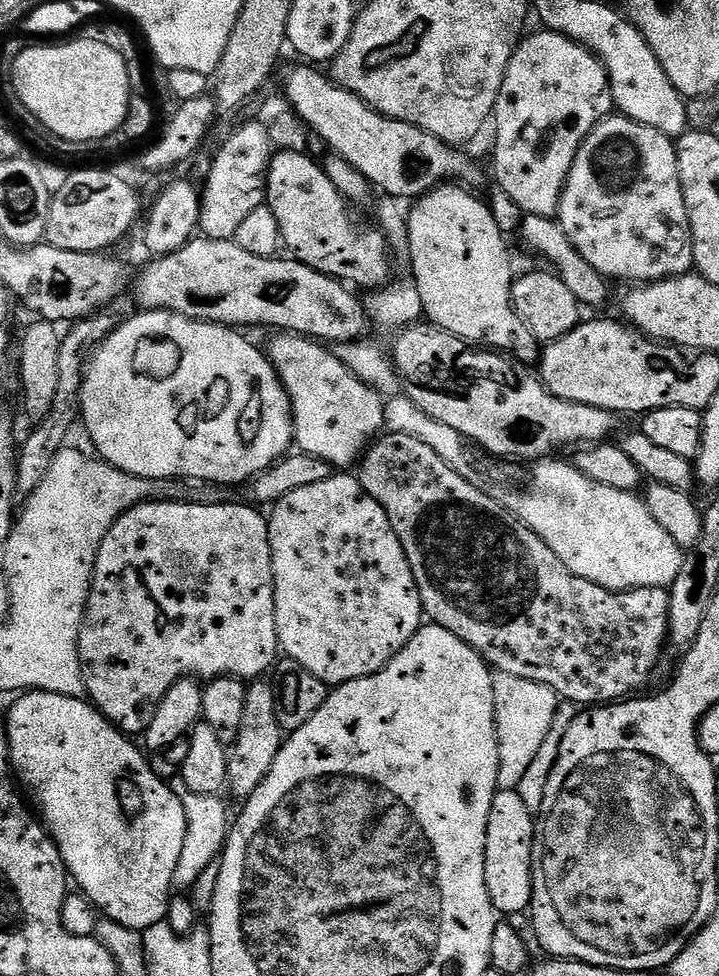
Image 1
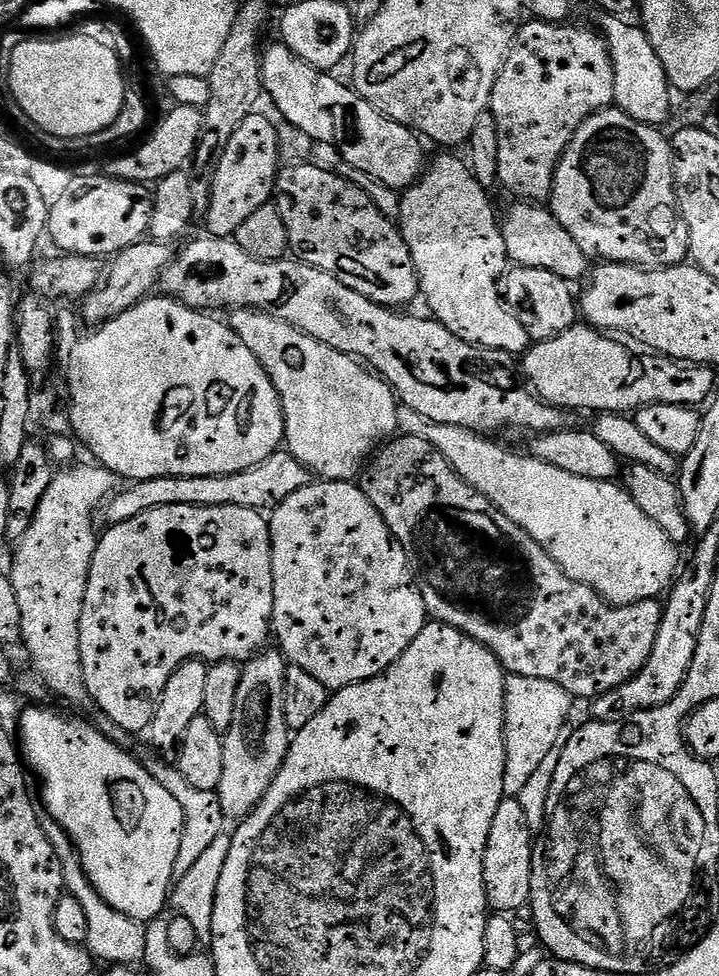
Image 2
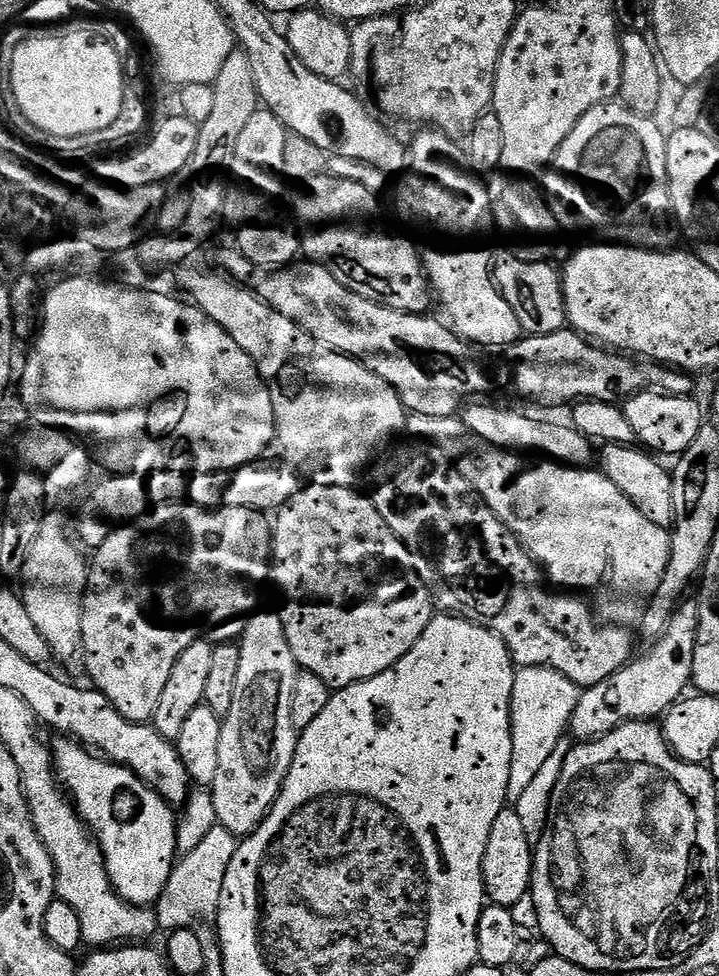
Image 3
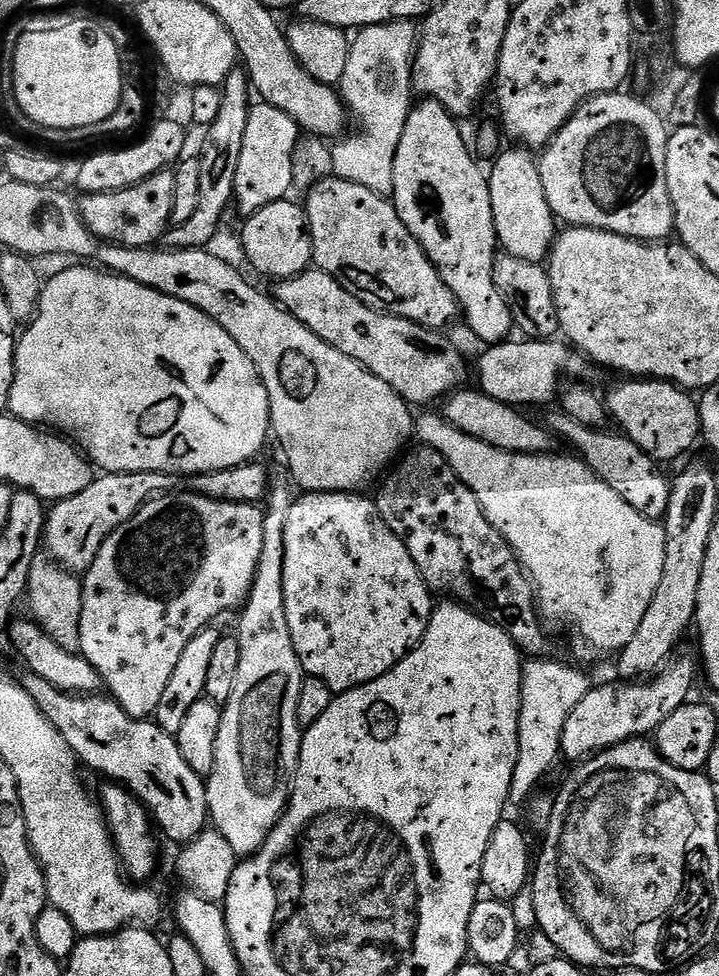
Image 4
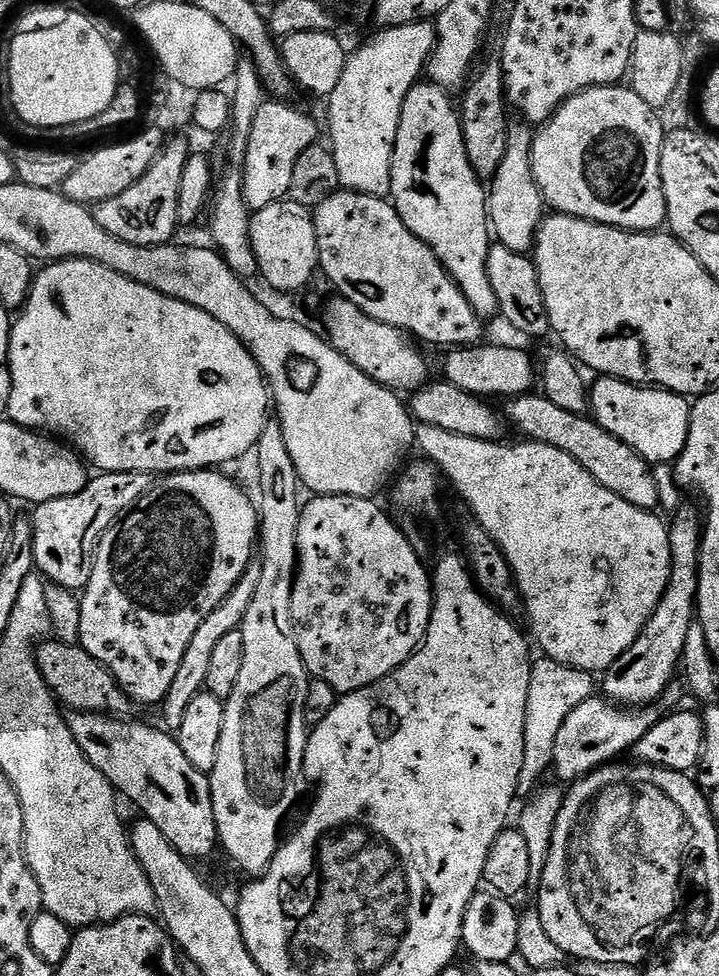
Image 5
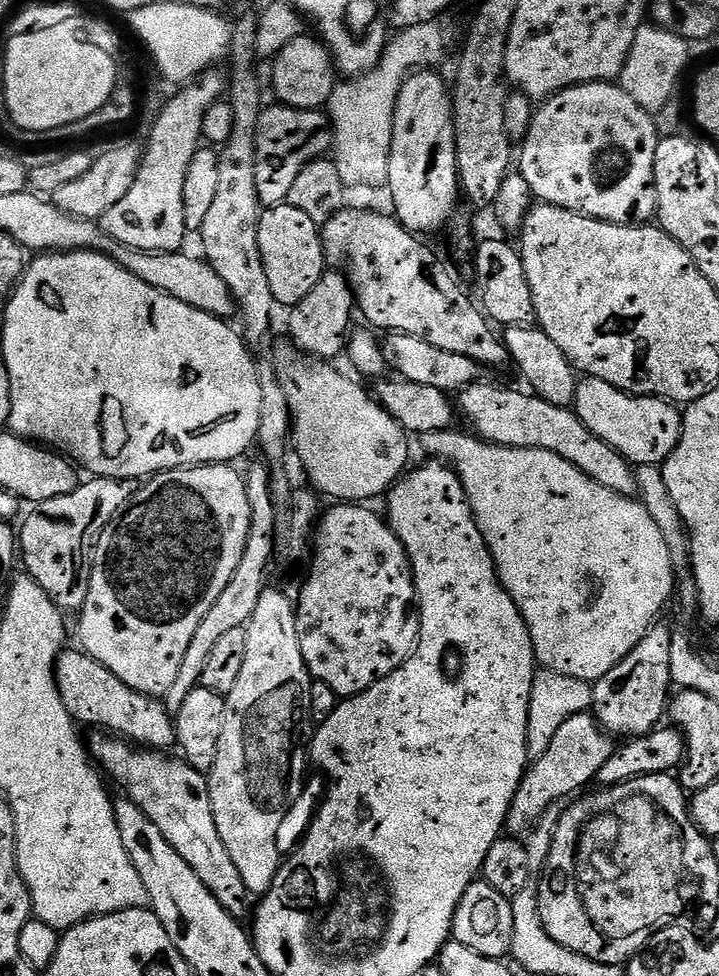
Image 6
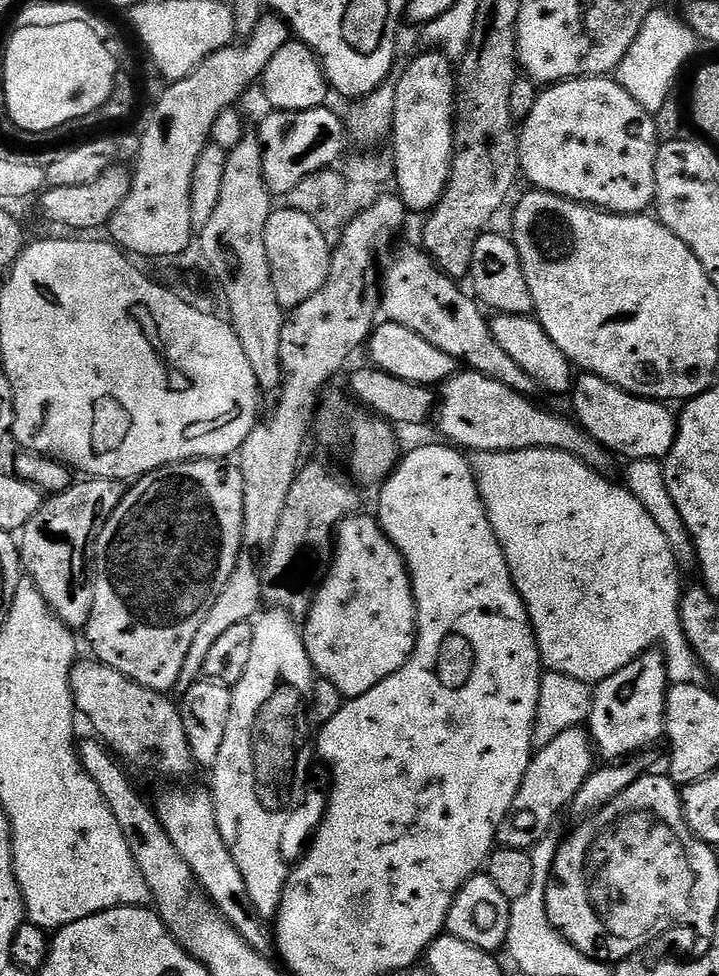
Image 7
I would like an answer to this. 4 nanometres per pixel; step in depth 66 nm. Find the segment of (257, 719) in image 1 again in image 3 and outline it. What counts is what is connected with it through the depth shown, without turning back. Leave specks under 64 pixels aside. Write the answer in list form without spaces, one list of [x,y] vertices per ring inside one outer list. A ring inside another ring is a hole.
[[[257,611],[248,622],[244,637],[238,640],[242,658],[238,665],[238,683],[234,689],[230,714],[222,717],[222,738],[218,738],[218,774],[214,774],[214,782],[210,786],[217,811],[217,825],[237,838],[250,835],[264,821],[286,782],[286,774],[290,774],[290,762],[294,762],[298,739],[298,729],[294,722],[290,722],[290,705],[294,703],[294,682],[302,670],[290,650],[290,642],[286,642],[286,630],[282,626],[279,611]]]

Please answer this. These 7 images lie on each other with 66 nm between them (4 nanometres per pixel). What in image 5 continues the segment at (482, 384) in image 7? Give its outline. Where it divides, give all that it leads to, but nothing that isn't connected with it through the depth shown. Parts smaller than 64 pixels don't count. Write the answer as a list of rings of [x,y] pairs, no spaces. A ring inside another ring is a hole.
[[[525,394],[509,399],[507,404],[507,423],[511,427],[513,424],[524,435],[521,437],[525,441],[549,444],[562,450],[562,454],[570,454],[570,458],[574,458],[574,462],[578,462],[578,466],[582,466],[582,470],[586,470],[586,474],[590,474],[590,478],[594,478],[594,482],[606,486],[606,490],[610,490],[610,494],[618,494],[618,498],[626,498],[626,502],[630,502],[630,506],[638,506],[647,512],[660,508],[658,482],[654,482],[654,474],[652,473],[653,465],[642,459],[634,450],[630,450],[630,446],[626,446],[626,442],[622,442],[618,438],[614,438],[614,434],[602,430],[602,426],[595,420],[578,412],[561,410],[559,406],[554,406],[554,402],[547,400],[543,394]]]

